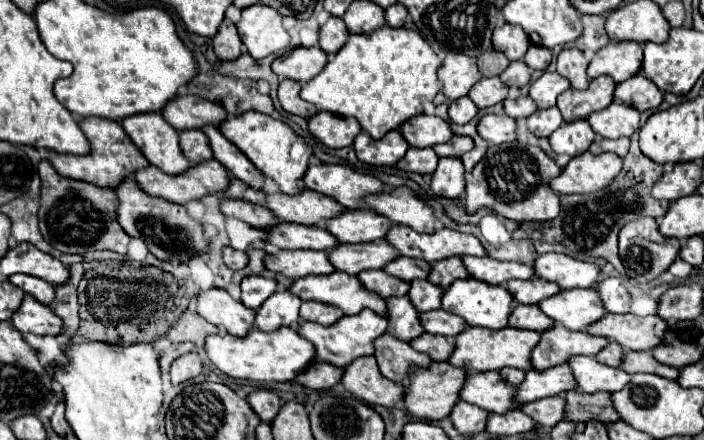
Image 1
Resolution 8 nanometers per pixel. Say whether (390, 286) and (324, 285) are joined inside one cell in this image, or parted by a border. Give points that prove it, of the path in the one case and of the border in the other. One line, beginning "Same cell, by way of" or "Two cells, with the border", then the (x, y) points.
Two cells, with the border (357, 275), (364, 288), (385, 299)

